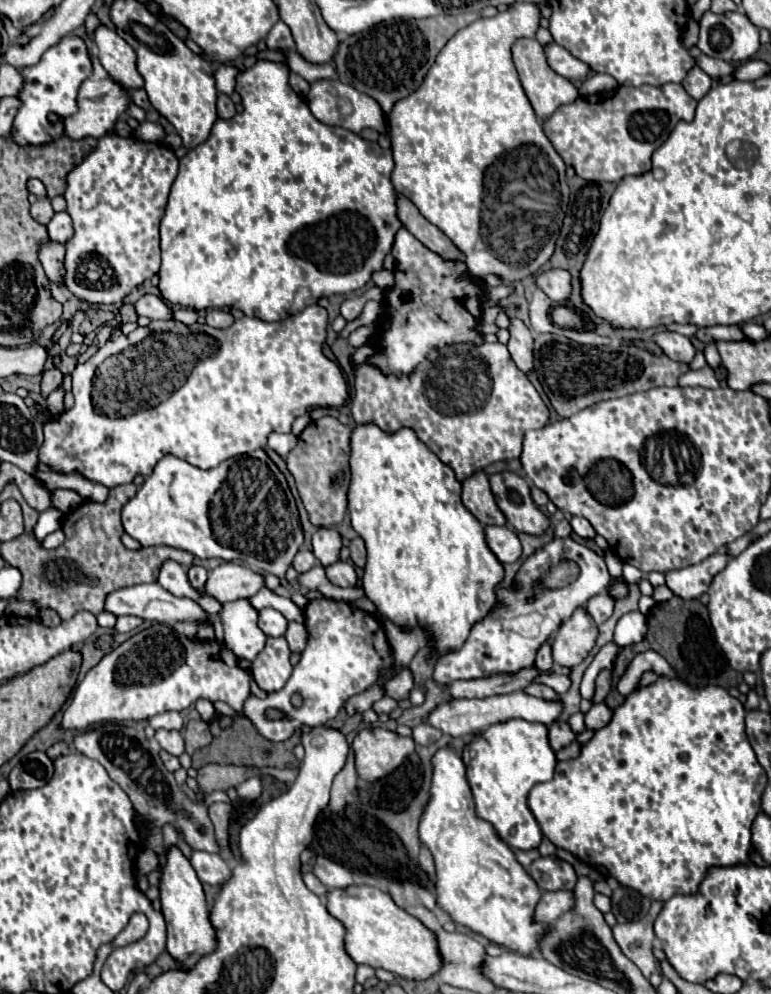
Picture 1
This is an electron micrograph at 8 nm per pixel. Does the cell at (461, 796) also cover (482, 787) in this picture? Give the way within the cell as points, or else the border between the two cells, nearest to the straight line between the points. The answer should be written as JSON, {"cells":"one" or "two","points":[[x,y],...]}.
{"cells":"two","points":[[460,752],[461,759],[465,763],[467,781],[474,797],[477,815],[482,820],[491,823],[499,837],[514,850]]}

